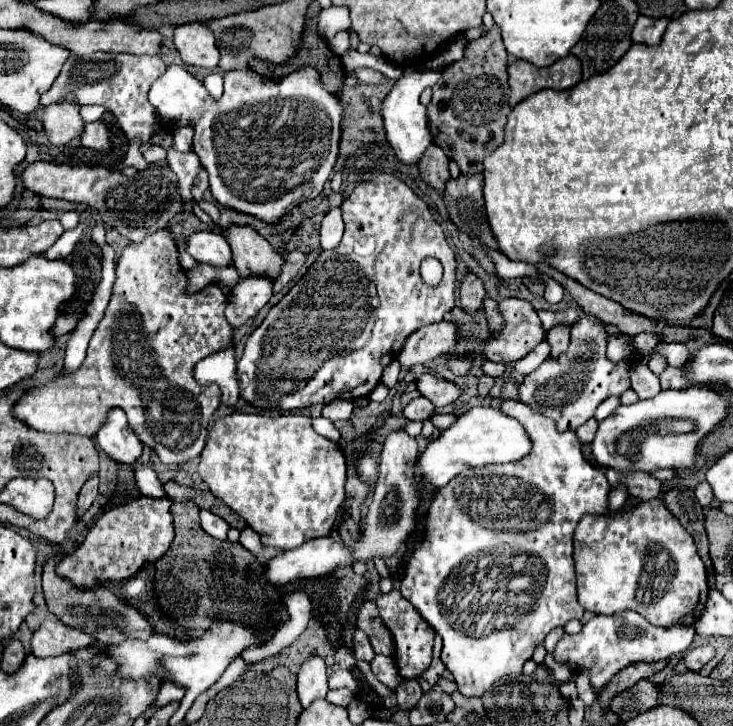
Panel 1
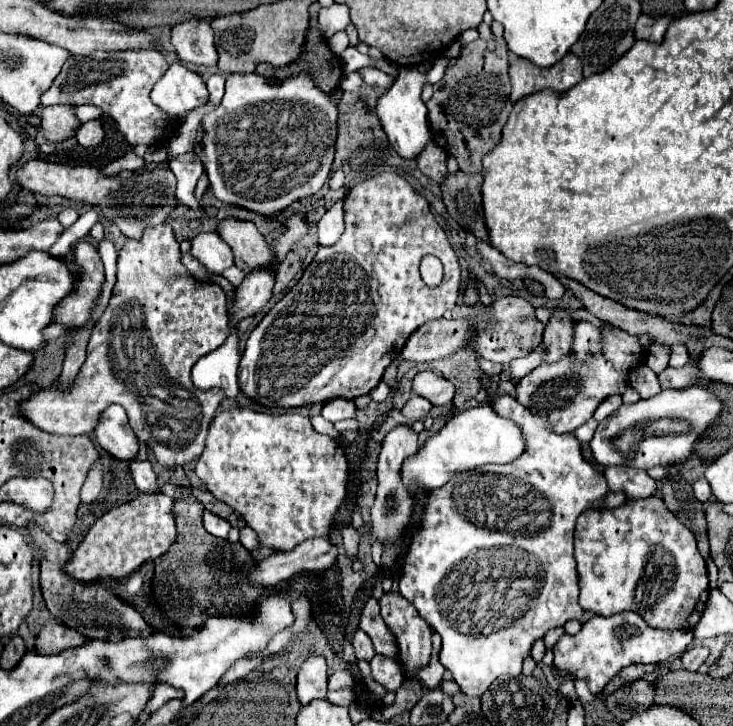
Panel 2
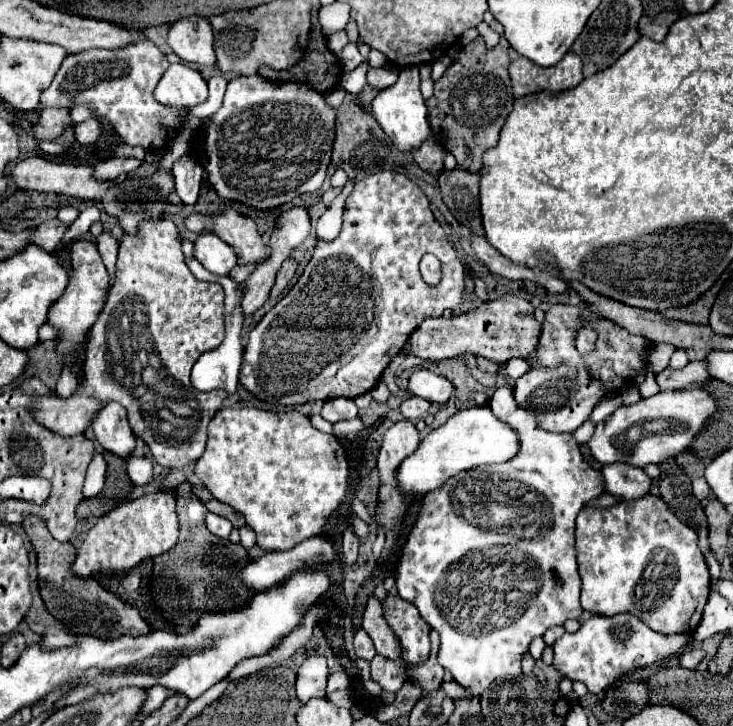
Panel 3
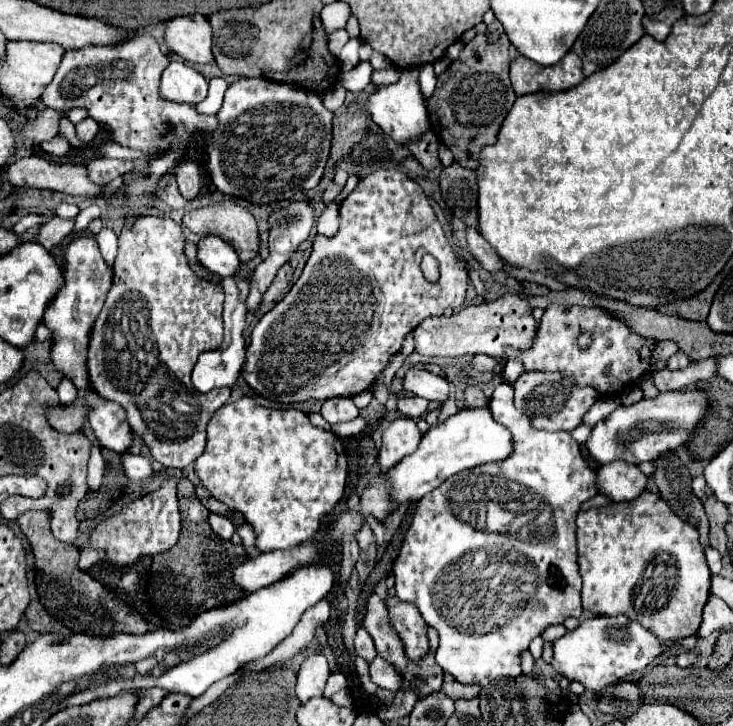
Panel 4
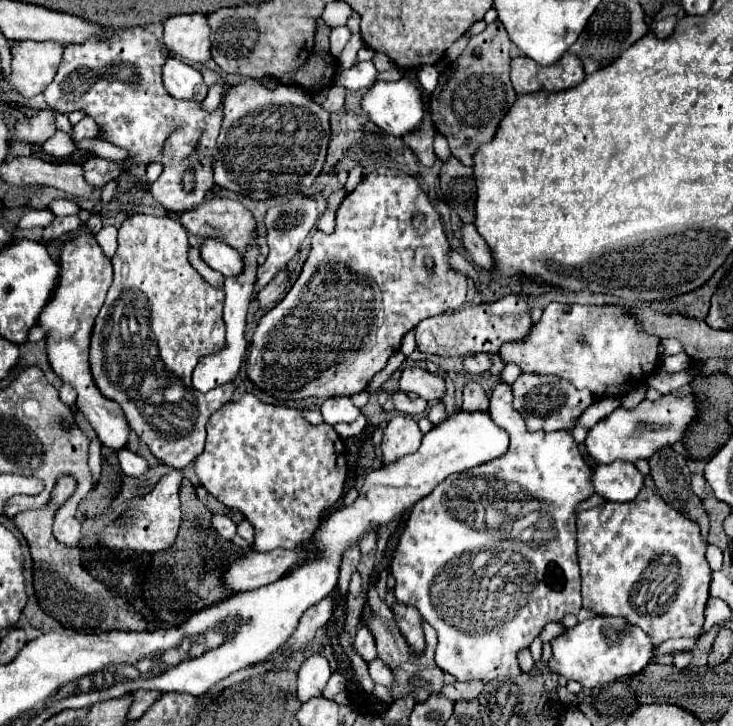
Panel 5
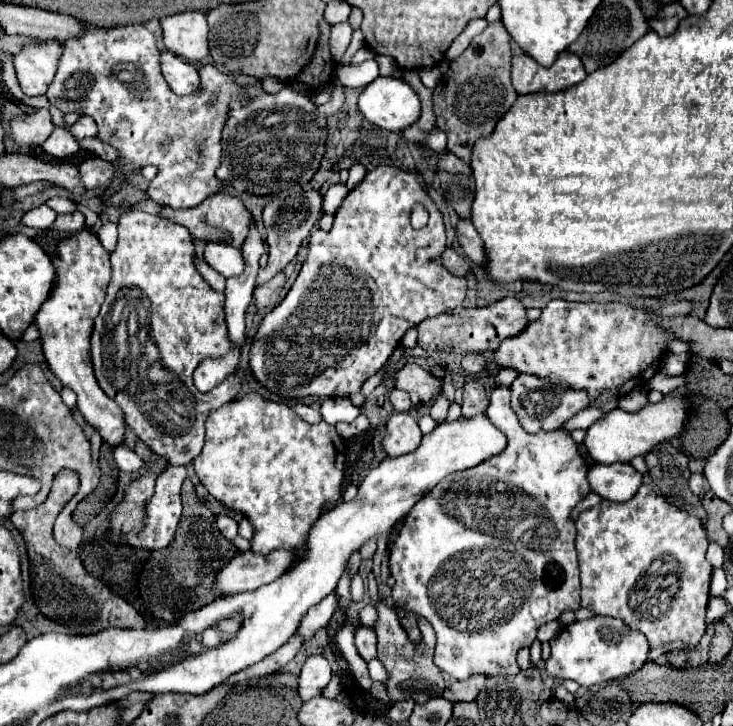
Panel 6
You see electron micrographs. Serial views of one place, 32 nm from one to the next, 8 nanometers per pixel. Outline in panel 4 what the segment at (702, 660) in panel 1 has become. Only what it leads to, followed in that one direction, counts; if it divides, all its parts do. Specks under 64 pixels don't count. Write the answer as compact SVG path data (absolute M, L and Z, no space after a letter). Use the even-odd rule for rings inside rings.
M682 650L682 652L678 652L678 656L676 656L676 664L682 666L682 668L690 668L690 666L696 662L696 658L698 658L696 652L692 652L692 650Z

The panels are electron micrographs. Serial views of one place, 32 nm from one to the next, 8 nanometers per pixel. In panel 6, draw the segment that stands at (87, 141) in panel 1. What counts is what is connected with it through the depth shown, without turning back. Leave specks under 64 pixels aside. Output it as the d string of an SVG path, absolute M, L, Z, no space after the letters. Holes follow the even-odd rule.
M82 116L72 128L70 128L70 132L72 132L72 136L76 138L76 140L82 140L82 138L92 138L92 136L96 136L96 122L90 118L90 116Z

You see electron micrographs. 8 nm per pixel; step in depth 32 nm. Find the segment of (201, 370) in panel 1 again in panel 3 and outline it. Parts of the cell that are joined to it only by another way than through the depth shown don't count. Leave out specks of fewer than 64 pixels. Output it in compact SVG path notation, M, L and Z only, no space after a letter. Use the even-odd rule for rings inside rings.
M185 257L185 263L200 281L215 282L224 288L225 293L225 338L224 342L212 350L206 352L204 356L200 356L200 360L194 364L192 368L192 386L196 390L214 390L214 388L222 388L228 392L228 396L232 396L238 388L238 372L242 366L242 344L240 344L240 332L242 332L242 320L244 316L240 314L240 288L242 284L236 284L227 276L218 276L206 270L198 260L194 257Z

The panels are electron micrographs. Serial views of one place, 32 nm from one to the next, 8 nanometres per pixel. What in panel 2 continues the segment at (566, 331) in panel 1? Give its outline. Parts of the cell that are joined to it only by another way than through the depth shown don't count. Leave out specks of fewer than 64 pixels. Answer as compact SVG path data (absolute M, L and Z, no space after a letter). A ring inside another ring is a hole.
M552 310L552 320L544 330L542 342L548 346L544 354L544 362L556 362L570 354L570 342L572 342L572 328L574 320L568 316L566 310Z

